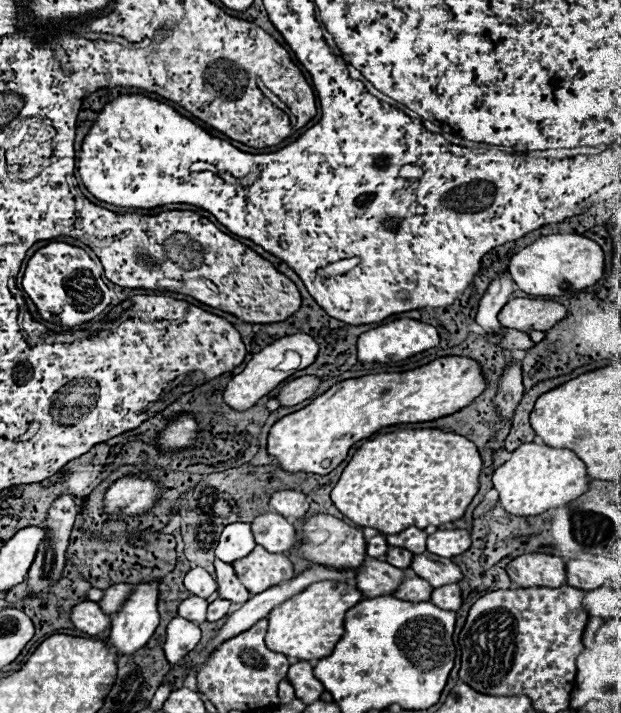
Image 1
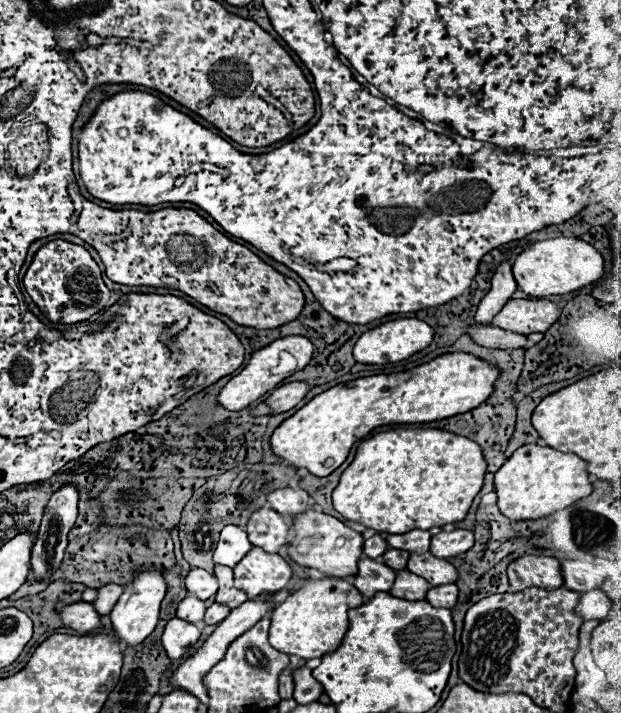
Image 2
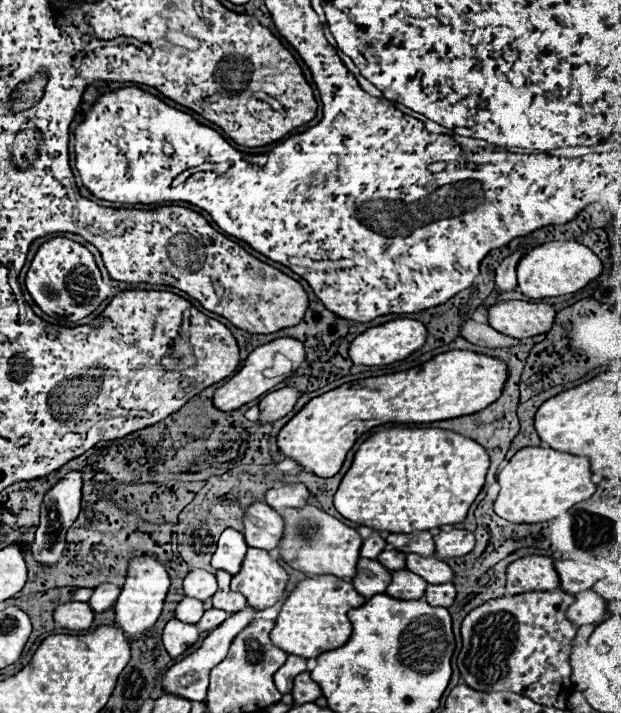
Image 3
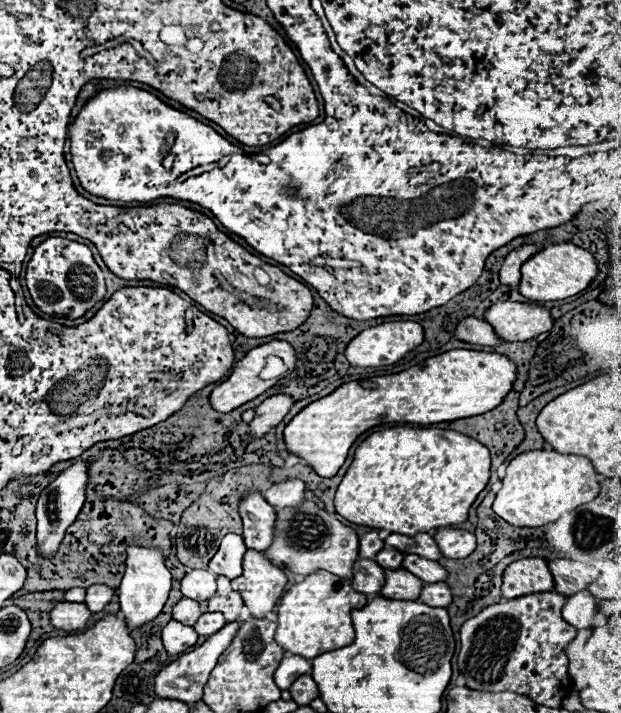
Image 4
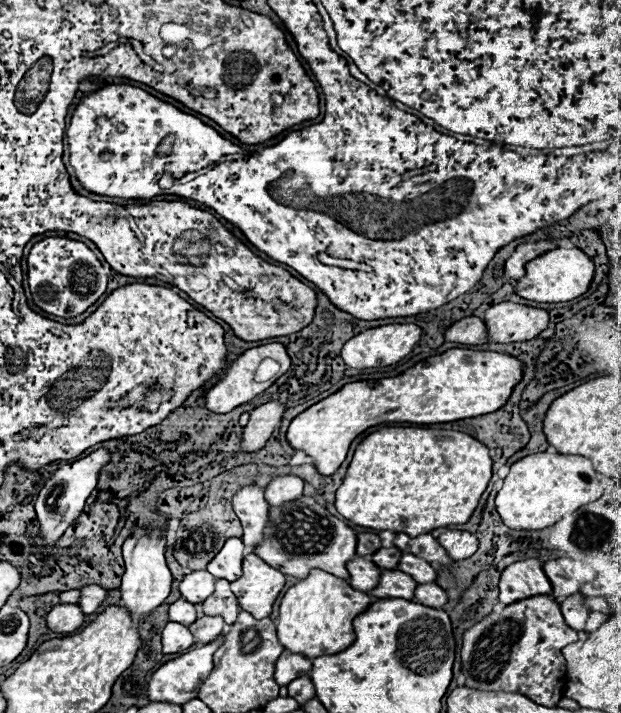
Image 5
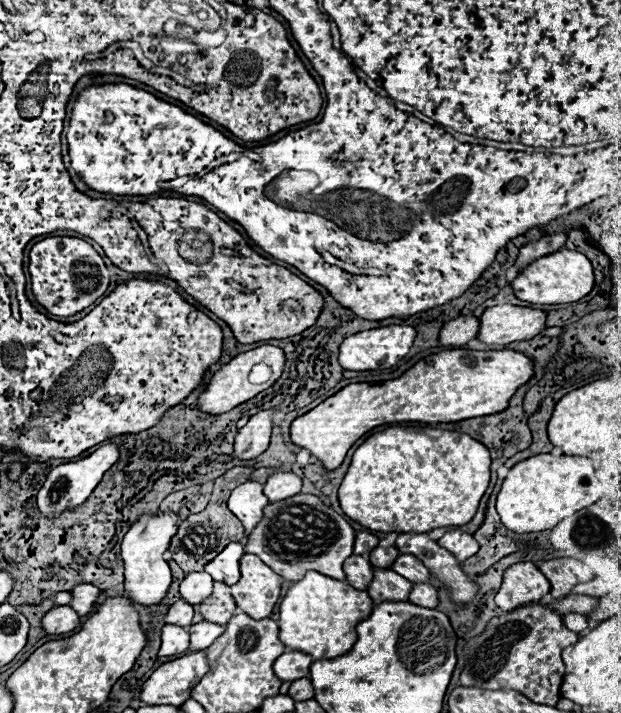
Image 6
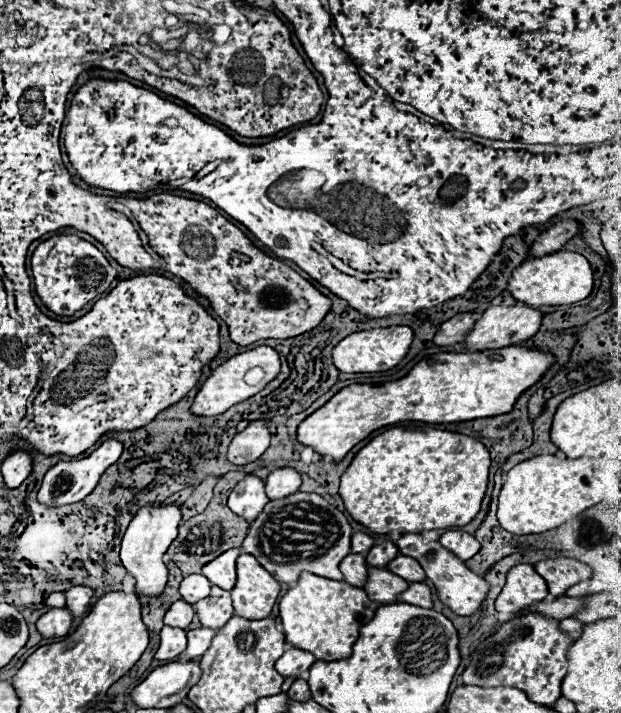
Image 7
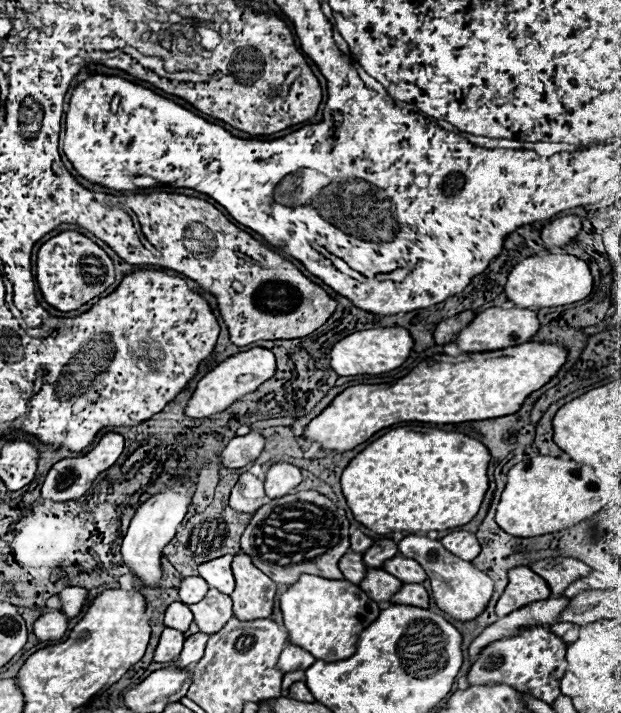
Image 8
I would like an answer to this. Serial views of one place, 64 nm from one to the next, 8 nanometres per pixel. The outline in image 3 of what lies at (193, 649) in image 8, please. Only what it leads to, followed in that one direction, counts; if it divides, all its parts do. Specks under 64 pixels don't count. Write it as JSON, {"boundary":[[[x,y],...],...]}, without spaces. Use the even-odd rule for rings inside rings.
{"boundary":[[[210,608],[204,612],[202,620],[196,624],[200,626],[200,630],[214,630],[216,626],[220,626],[220,622],[224,622],[228,618],[228,612],[226,610],[220,610],[220,608]]]}

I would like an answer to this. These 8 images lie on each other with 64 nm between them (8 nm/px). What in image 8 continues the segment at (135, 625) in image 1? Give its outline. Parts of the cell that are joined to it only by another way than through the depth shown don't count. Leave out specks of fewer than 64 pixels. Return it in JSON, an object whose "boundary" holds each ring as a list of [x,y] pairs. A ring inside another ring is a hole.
{"boundary":[[[184,480],[184,482],[178,482],[178,484],[162,490],[160,494],[148,498],[136,510],[136,514],[128,526],[128,532],[122,542],[122,558],[124,558],[124,564],[130,568],[130,572],[134,572],[146,588],[156,588],[162,582],[162,568],[160,568],[162,550],[176,536],[176,530],[186,516],[194,490],[196,488],[192,486],[192,480]]]}

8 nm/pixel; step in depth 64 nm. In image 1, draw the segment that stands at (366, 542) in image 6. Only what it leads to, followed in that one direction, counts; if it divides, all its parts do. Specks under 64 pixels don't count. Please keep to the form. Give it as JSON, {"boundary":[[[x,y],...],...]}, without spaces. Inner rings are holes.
{"boundary":[[[374,536],[368,540],[368,556],[370,558],[384,558],[388,552],[388,542],[384,536]]]}

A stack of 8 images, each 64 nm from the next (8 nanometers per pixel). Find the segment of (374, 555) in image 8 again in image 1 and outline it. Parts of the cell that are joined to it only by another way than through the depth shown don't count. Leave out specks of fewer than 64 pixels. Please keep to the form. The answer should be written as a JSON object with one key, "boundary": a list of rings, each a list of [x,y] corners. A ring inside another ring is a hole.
{"boundary":[[[390,548],[386,554],[386,562],[390,562],[392,566],[398,566],[398,568],[408,568],[412,558],[414,558],[414,554],[404,548]]]}

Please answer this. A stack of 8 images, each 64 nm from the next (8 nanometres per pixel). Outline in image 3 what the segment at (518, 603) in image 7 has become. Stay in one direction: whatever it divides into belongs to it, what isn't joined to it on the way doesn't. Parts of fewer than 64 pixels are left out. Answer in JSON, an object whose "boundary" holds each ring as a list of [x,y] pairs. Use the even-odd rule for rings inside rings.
{"boundary":[[[524,556],[512,562],[506,570],[506,578],[508,594],[560,588],[560,578],[554,568],[554,560],[546,556]]]}

